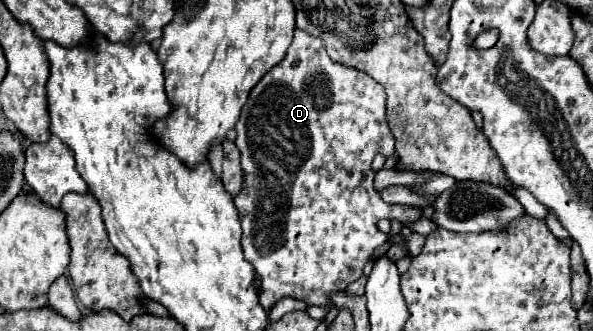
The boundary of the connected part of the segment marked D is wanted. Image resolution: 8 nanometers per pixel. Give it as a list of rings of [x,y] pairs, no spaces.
[[[295,29],[295,39],[287,51],[287,55],[283,57],[281,63],[277,63],[249,93],[249,99],[241,111],[241,117],[235,125],[237,131],[237,141],[235,145],[241,151],[241,167],[243,167],[243,191],[235,197],[235,205],[239,211],[239,219],[241,219],[241,227],[243,227],[243,237],[241,237],[241,247],[245,253],[245,259],[255,267],[255,271],[261,277],[261,289],[259,289],[259,301],[263,305],[265,311],[269,311],[273,307],[275,301],[283,299],[283,297],[293,297],[299,301],[305,301],[307,305],[319,305],[325,309],[331,309],[331,297],[337,291],[345,291],[347,285],[351,285],[353,281],[357,281],[363,275],[363,267],[365,263],[371,259],[371,255],[387,241],[387,235],[381,233],[377,229],[377,221],[389,217],[389,220],[396,219],[402,223],[412,222],[421,215],[423,211],[417,207],[405,207],[405,205],[389,205],[381,199],[381,195],[373,189],[373,177],[375,171],[371,169],[371,159],[377,153],[383,155],[395,155],[395,139],[389,131],[387,119],[385,119],[385,89],[371,79],[367,73],[341,65],[337,61],[333,61],[327,51],[325,45],[319,37],[313,37],[311,33],[305,33],[303,29]]]

